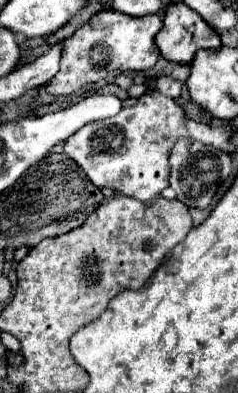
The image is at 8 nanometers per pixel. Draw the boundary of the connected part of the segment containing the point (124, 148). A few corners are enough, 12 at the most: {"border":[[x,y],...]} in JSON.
{"border":[[157,89],[65,141],[99,189],[169,187],[183,109]]}

